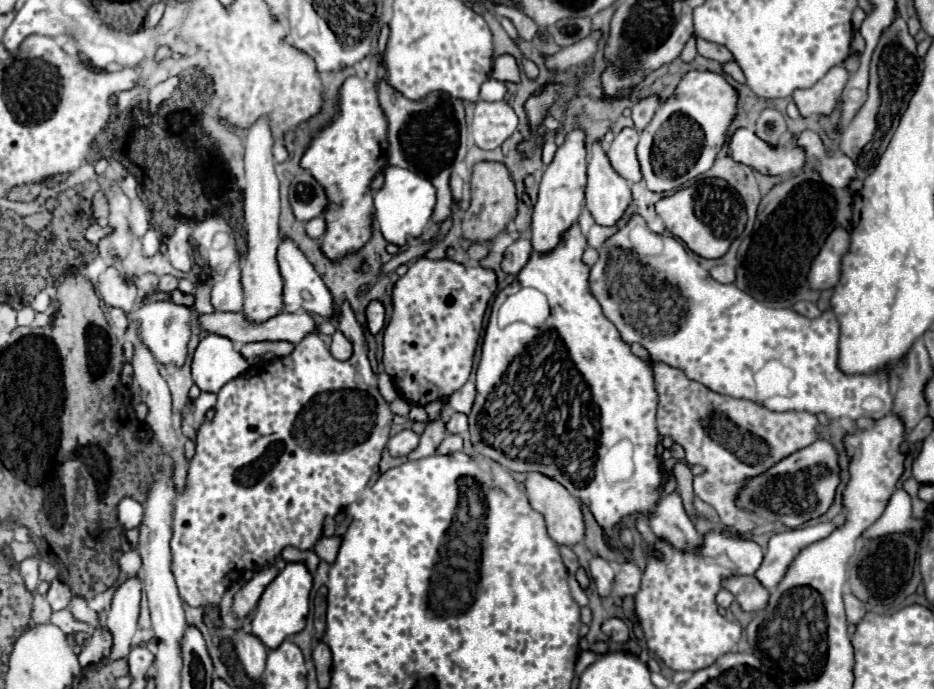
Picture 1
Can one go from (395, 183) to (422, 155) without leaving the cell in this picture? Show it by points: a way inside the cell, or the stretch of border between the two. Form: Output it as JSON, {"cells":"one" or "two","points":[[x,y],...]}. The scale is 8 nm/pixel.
{"cells":"two","points":[[389,165],[406,168],[406,170],[424,176],[424,178],[432,182],[437,190],[437,202],[432,222]]}

